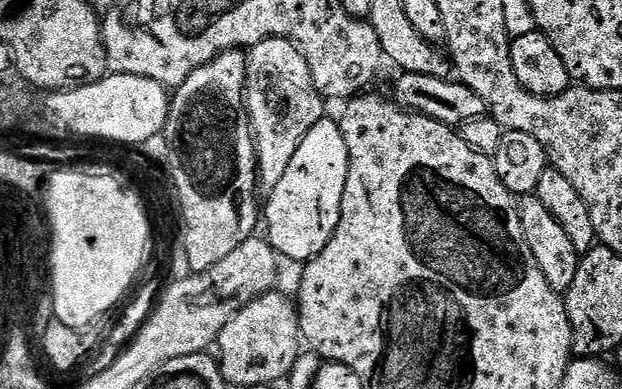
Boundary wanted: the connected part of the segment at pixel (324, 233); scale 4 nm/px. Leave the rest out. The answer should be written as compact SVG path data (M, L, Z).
M324 117L305 133L305 141L293 153L293 161L289 161L289 169L277 181L277 189L266 196L265 238L276 255L284 260L296 259L303 265L329 245L337 221L341 221L341 197L345 197L348 173L349 149L345 149L345 137L334 118Z

